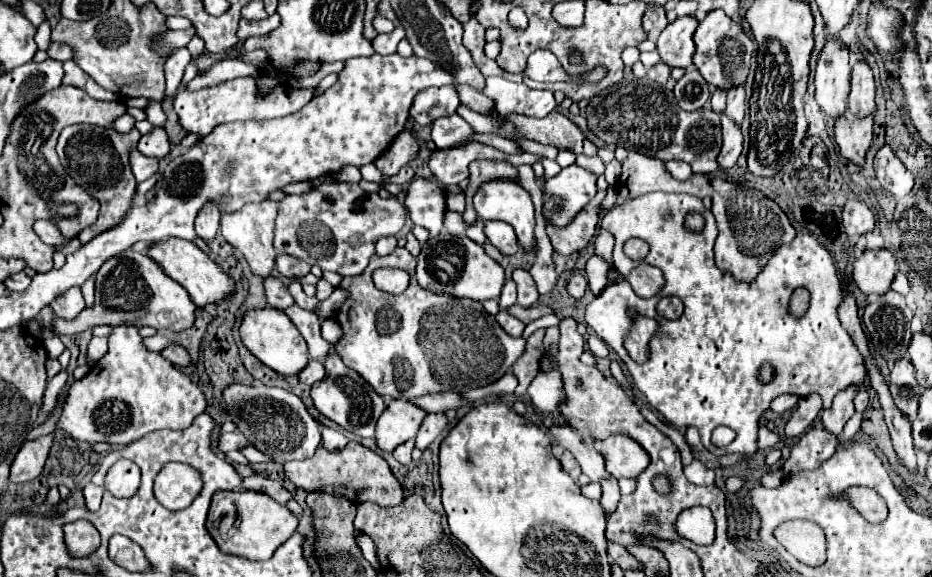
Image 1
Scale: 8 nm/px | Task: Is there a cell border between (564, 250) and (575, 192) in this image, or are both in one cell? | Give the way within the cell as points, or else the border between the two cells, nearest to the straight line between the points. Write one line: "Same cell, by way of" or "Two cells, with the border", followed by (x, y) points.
Two cells, with the border (552, 222), (553, 226), (559, 228), (566, 226), (595, 197), (598, 190)

